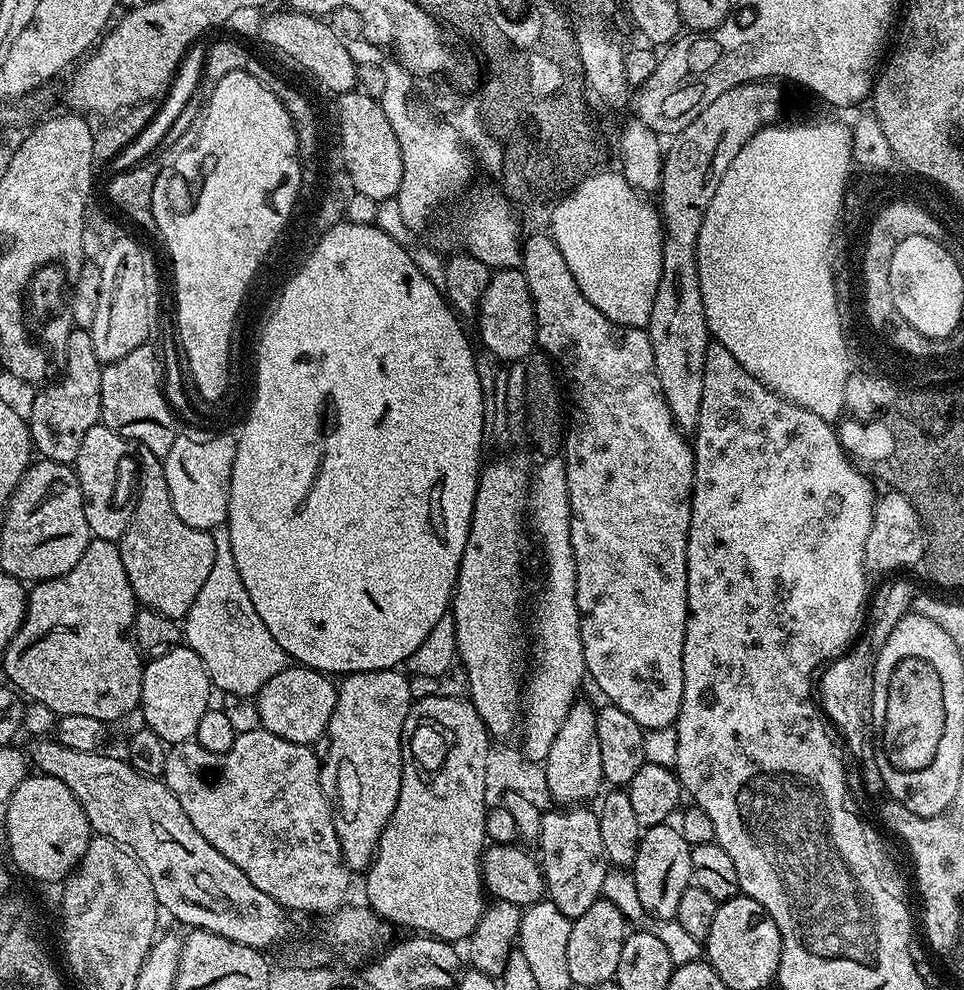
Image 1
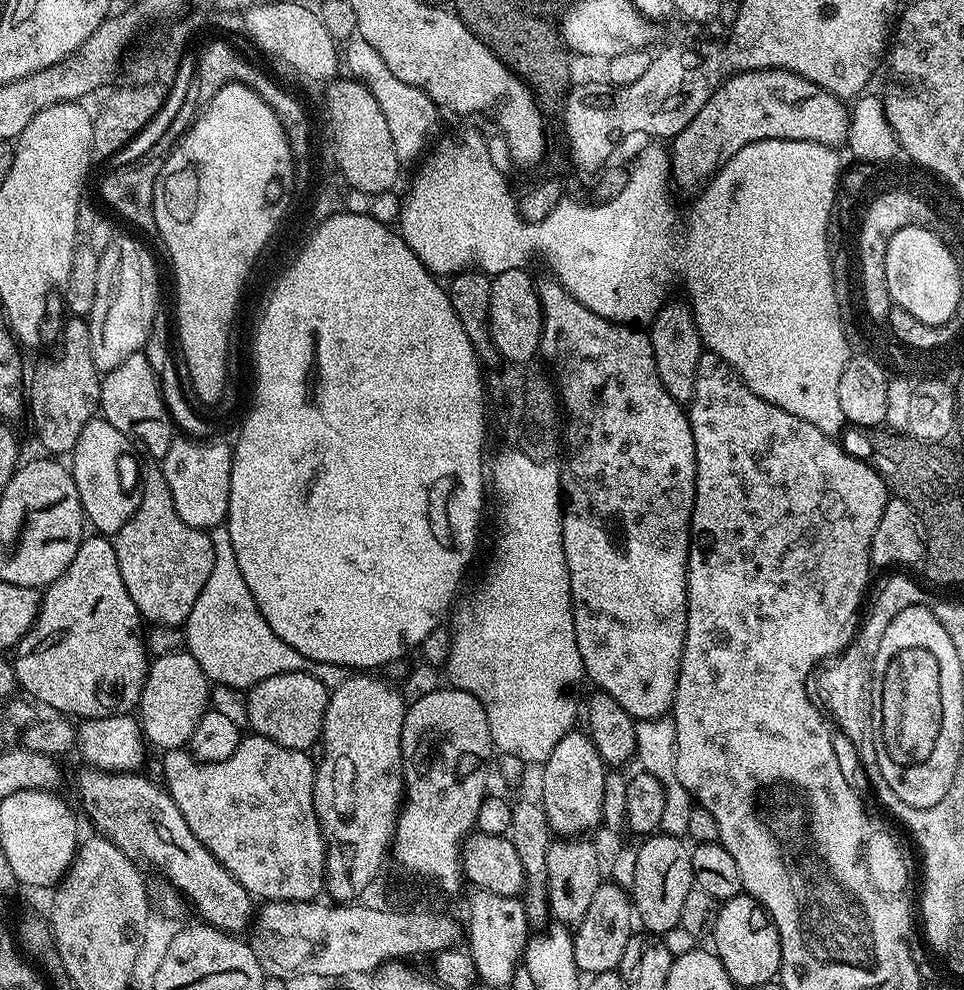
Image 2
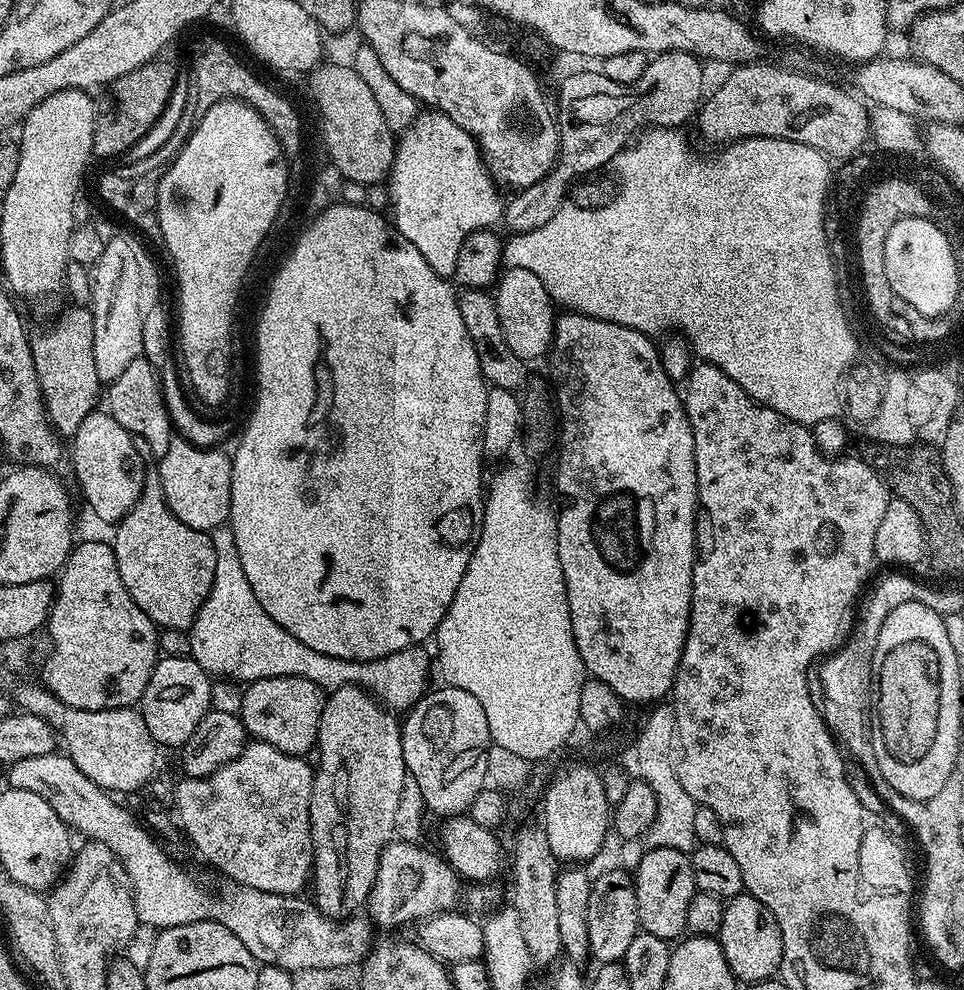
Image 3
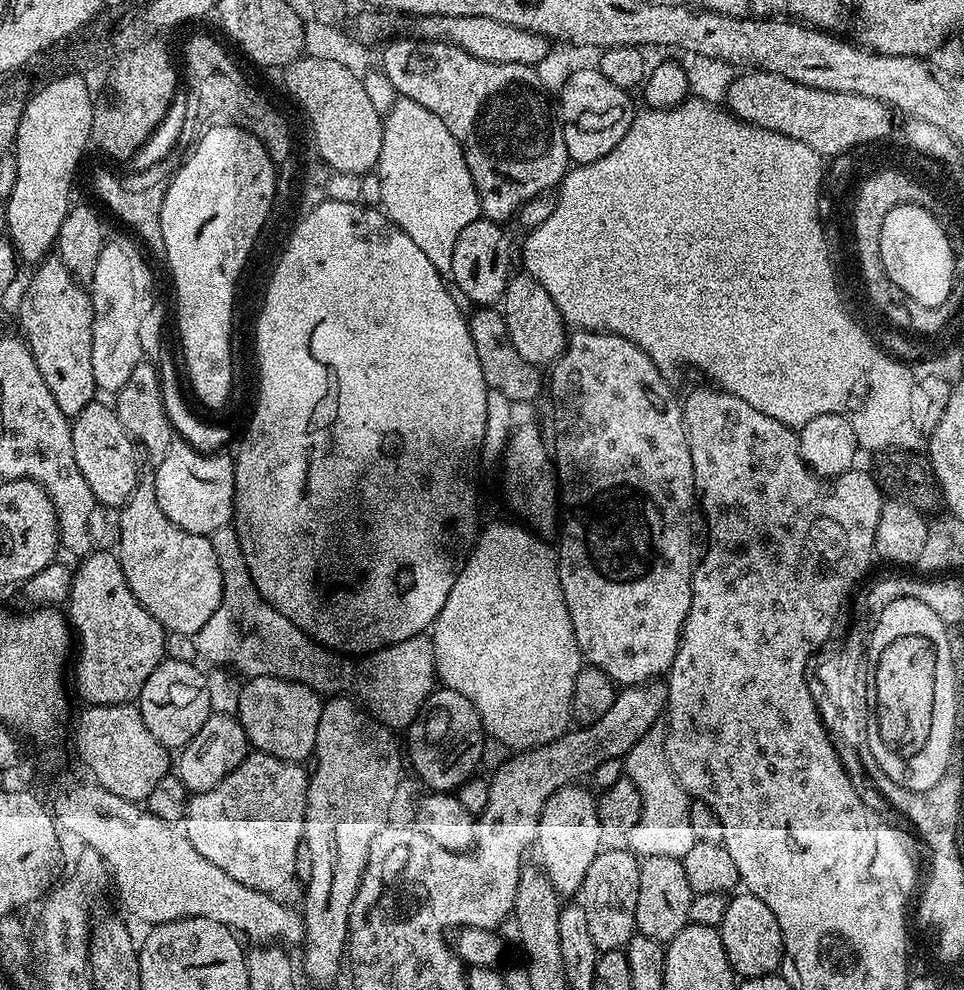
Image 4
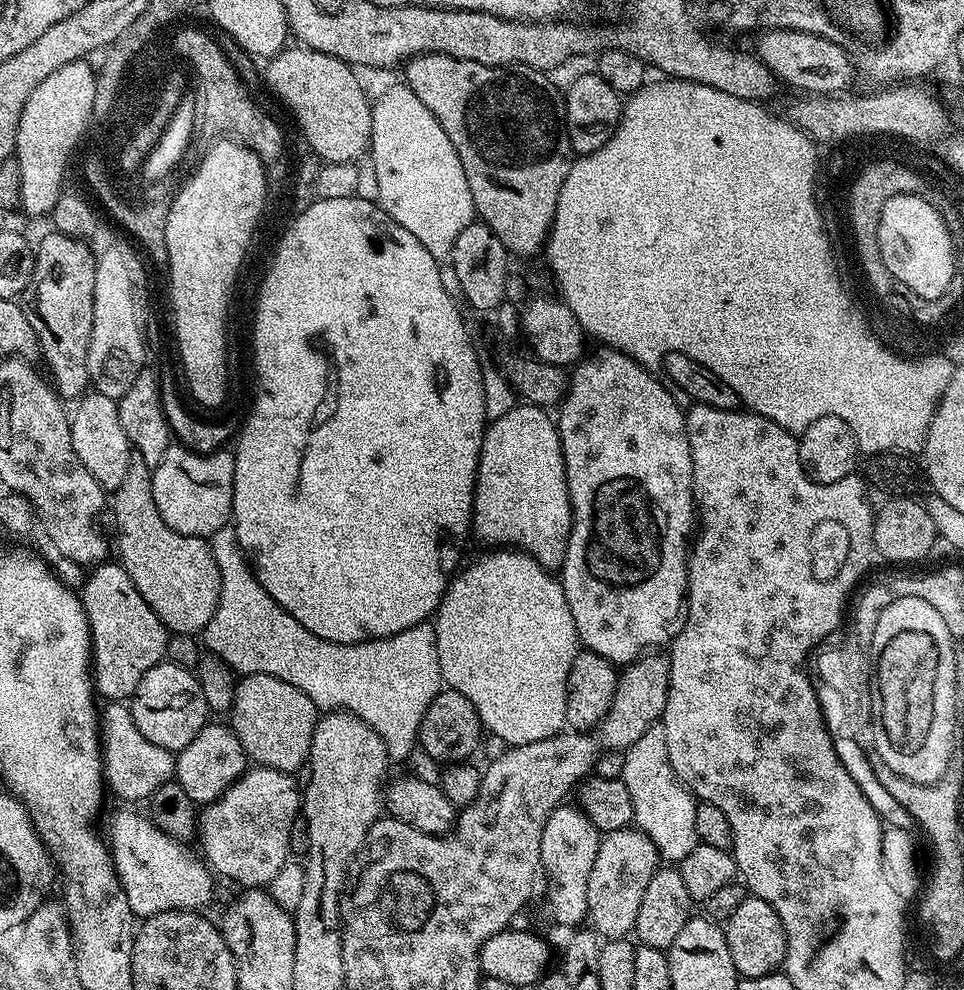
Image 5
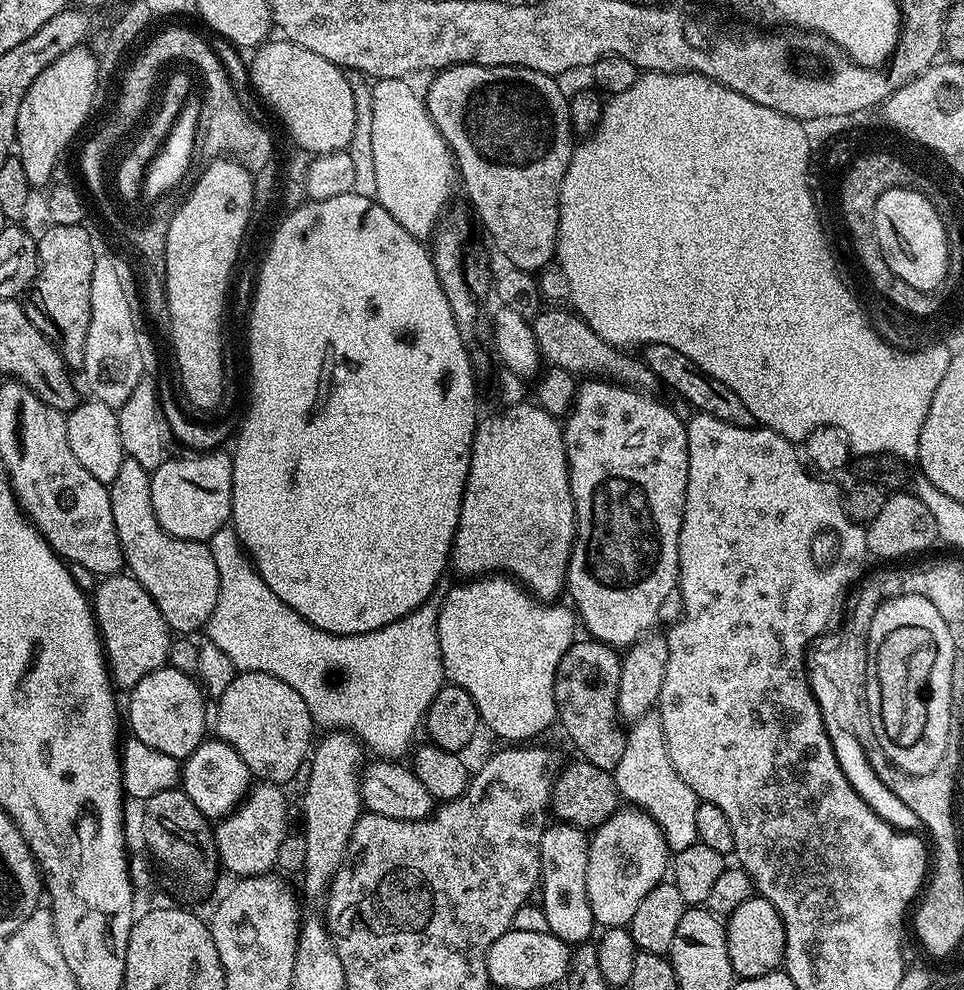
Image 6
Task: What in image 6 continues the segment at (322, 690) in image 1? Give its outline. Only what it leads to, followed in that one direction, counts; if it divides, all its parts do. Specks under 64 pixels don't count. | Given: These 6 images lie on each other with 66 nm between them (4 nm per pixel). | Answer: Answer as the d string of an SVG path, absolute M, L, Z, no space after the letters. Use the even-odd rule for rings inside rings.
M237 671L234 682L226 686L226 694L219 696L215 704L215 735L230 746L234 746L238 754L242 754L242 762L246 762L246 766L257 781L284 786L287 785L287 780L294 779L299 772L301 775L314 748L314 736L312 740L314 725L310 710L306 710L306 702L302 702L302 694L298 694L294 686L286 686L282 678L274 678L265 672Z

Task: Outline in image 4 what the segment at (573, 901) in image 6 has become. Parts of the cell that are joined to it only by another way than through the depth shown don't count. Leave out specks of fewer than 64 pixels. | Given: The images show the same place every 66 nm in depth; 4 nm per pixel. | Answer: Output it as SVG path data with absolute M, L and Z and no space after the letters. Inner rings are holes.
M579 783L568 784L550 797L542 810L535 842L538 852L540 848L539 867L561 898L572 898L579 893L586 878L586 870L590 870L594 858L600 856L600 843L605 843L606 840L596 813L597 797L591 796L586 789L580 787Z

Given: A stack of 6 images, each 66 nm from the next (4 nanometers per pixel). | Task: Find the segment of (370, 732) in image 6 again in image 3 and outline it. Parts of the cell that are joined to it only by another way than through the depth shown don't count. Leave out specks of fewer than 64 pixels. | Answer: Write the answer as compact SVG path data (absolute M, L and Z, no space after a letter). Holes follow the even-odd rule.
M232 527L213 528L210 535L214 542L214 582L190 629L191 659L196 660L205 672L216 678L240 682L293 676L306 678L325 690L355 684L372 693L389 710L407 710L424 696L429 687L430 656L423 652L423 647L413 646L386 658L357 662L330 658L318 654L318 650L310 650L310 646L302 646L302 642L298 642L294 634L286 634L286 630L262 610L258 598L254 598L254 590L250 590L250 582L246 582L240 565Z

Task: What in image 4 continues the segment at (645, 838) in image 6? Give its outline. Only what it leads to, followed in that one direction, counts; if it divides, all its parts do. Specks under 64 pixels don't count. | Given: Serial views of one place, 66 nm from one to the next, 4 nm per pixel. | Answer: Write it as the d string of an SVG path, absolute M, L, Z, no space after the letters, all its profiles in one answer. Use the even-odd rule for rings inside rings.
M604 850L598 858L594 858L590 870L586 870L586 878L578 896L586 910L590 938L594 938L594 946L601 952L609 952L615 948L623 949L628 939L636 932L640 865L641 861L632 851L608 852Z

